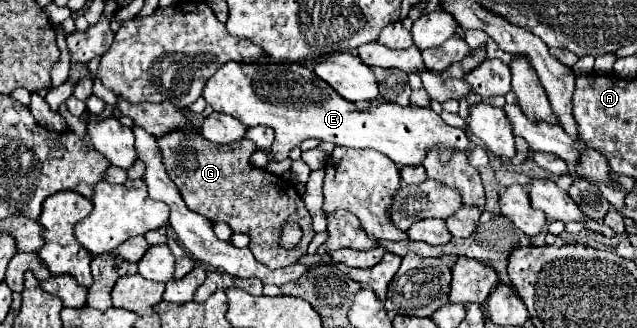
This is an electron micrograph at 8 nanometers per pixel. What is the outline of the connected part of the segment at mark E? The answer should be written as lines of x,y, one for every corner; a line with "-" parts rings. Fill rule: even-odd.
227,62
205,84
203,98
215,112
225,112
245,126
263,124
275,130
273,160
281,162
289,158
289,152
307,138
327,140
345,148
375,148
389,156
399,166
419,166
431,146
437,146
443,154
449,150
467,150
469,138
465,130
453,128
431,108
399,106
395,102
381,102
377,108
359,112
353,102
339,98
327,82
321,82
315,72
303,64
247,64

